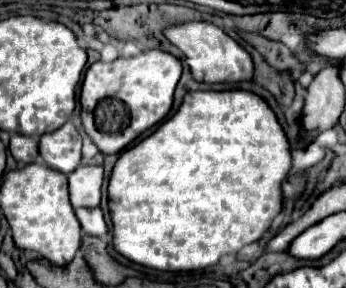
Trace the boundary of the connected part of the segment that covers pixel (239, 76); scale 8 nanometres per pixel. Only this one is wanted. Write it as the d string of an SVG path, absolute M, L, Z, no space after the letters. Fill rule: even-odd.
M186 22L178 26L170 26L164 32L168 40L184 52L188 58L188 66L192 72L192 78L196 82L204 84L236 84L236 82L246 82L252 80L254 74L254 64L250 54L228 34L224 34L222 28L210 24L210 22Z

